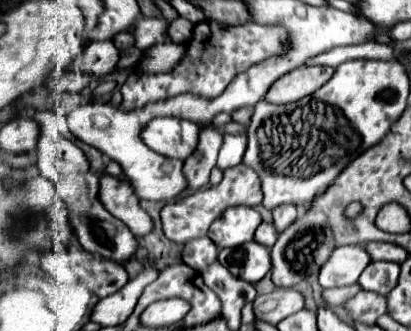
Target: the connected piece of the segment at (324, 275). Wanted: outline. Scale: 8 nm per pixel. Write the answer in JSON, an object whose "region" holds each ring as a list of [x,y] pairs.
{"region":[[[339,246],[321,268],[319,284],[323,288],[355,284],[369,262],[371,256],[367,254],[367,250],[363,250],[363,246]]]}

